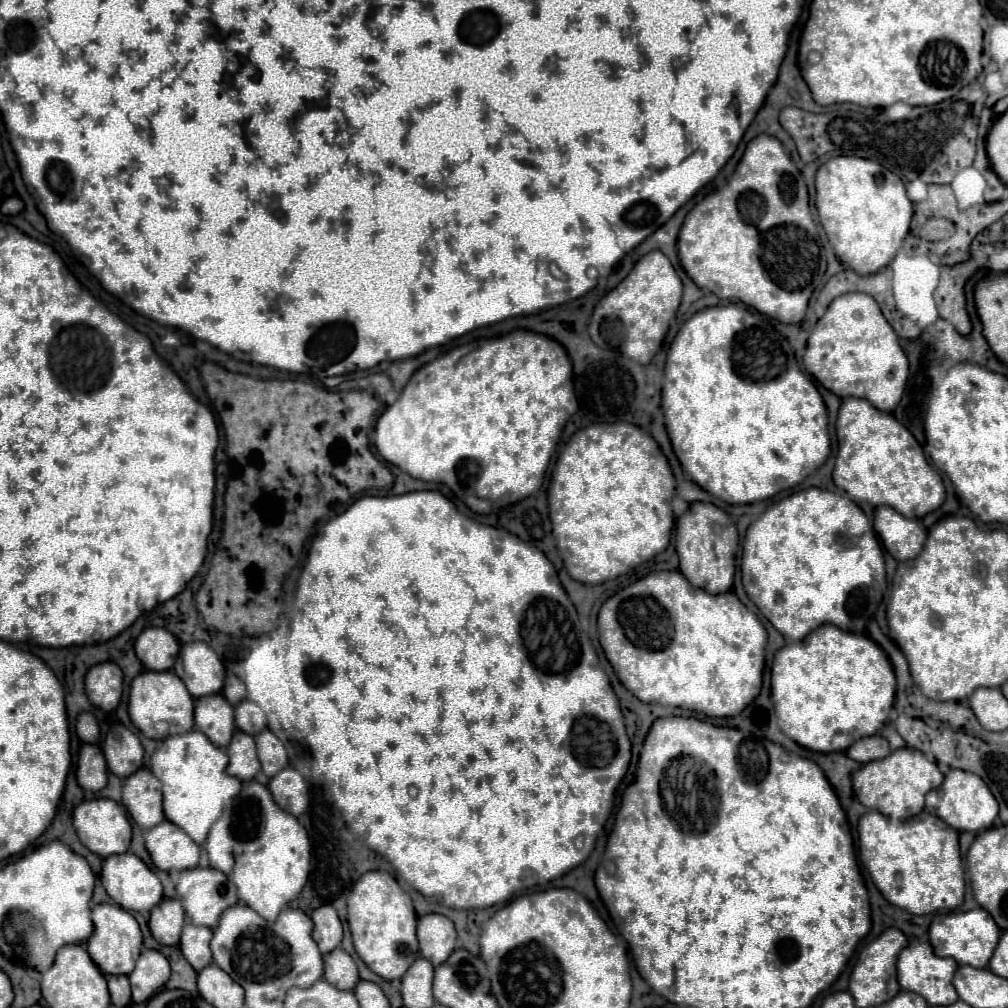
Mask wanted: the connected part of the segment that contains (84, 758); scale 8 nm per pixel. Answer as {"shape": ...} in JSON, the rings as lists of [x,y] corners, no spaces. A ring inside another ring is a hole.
{"shape":[[[83,745],[77,757],[77,783],[87,791],[99,791],[107,785],[107,765],[97,745]]]}

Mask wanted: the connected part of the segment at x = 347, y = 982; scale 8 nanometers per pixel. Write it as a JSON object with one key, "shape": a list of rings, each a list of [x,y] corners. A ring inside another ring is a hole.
{"shape":[[[341,947],[337,951],[331,951],[325,955],[325,975],[323,975],[333,987],[351,991],[355,983],[359,981],[357,965],[349,953],[345,953]]]}

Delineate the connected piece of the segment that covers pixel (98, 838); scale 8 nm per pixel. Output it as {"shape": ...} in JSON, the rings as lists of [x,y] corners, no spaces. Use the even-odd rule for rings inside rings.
{"shape":[[[91,799],[83,801],[73,809],[73,825],[81,843],[99,857],[109,857],[115,853],[125,853],[131,843],[131,825],[125,811],[113,799]]]}

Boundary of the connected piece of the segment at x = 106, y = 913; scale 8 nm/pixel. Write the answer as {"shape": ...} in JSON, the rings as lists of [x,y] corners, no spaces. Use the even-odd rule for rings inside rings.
{"shape":[[[101,903],[91,909],[93,919],[93,935],[87,939],[87,953],[97,963],[97,967],[107,975],[129,975],[135,967],[135,961],[141,953],[143,935],[139,929],[139,923],[119,905]]]}

